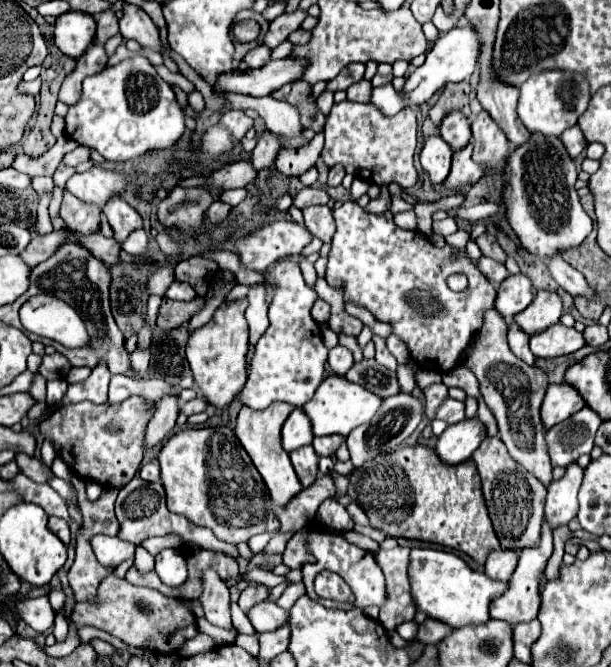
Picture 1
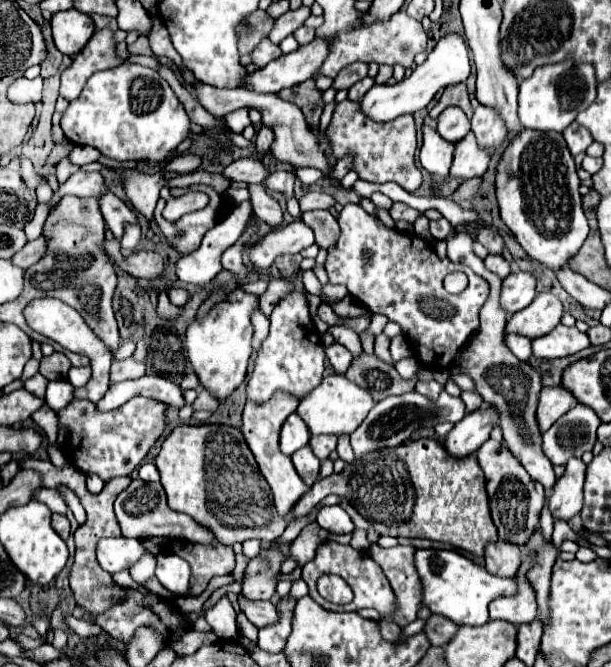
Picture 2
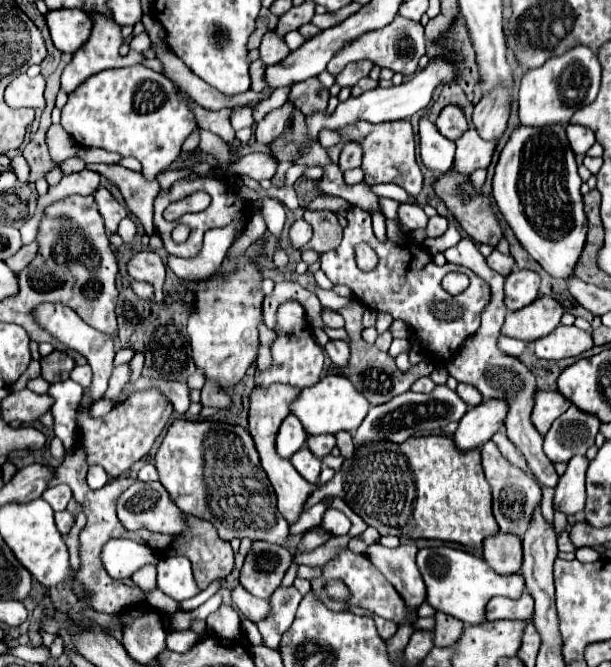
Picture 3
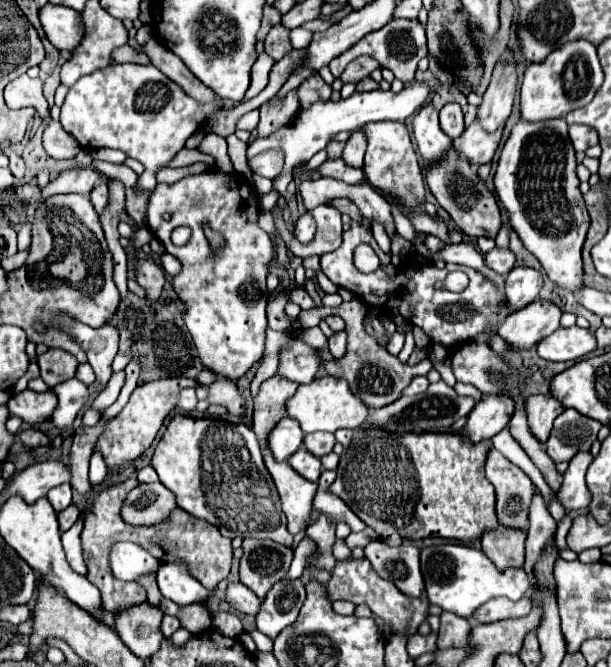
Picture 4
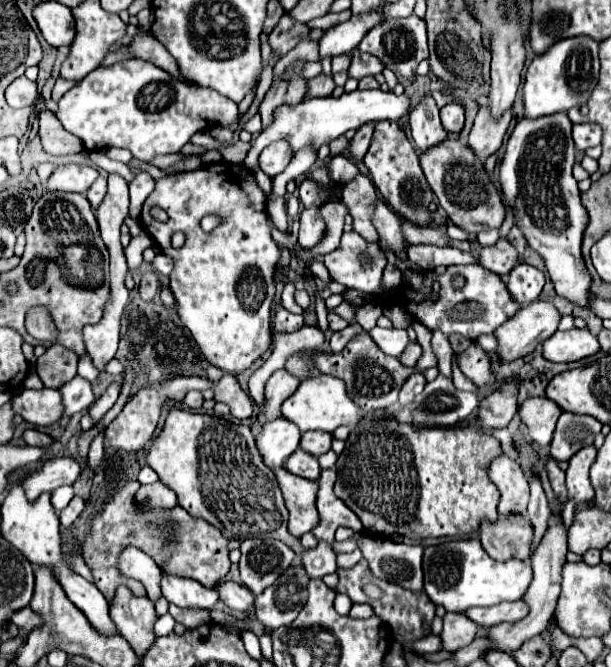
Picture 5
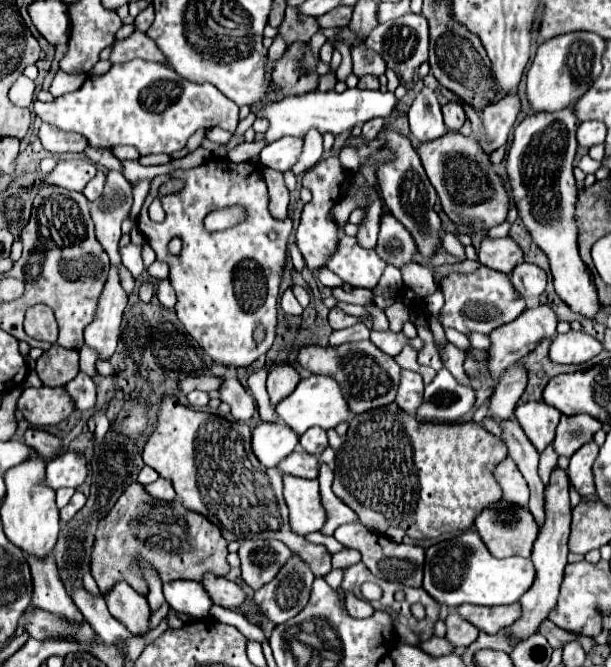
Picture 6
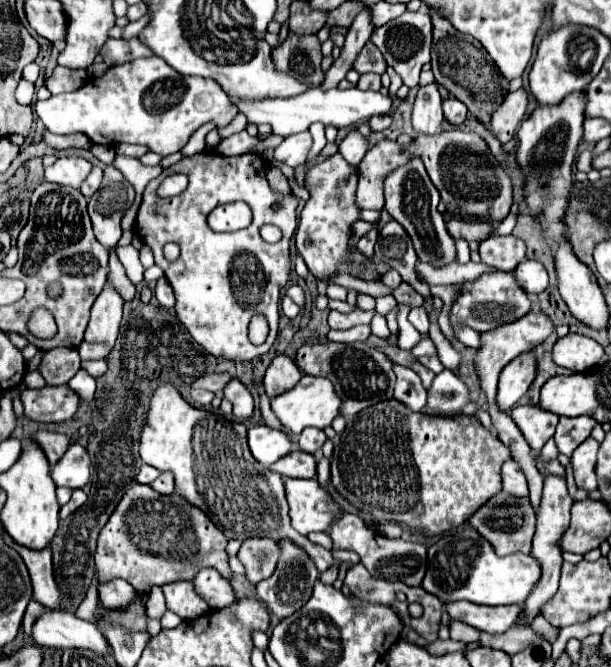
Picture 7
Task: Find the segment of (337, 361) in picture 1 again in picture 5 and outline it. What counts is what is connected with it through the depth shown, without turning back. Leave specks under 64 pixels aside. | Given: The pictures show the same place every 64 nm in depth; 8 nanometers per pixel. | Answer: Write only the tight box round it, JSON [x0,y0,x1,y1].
[330,324,362,354]

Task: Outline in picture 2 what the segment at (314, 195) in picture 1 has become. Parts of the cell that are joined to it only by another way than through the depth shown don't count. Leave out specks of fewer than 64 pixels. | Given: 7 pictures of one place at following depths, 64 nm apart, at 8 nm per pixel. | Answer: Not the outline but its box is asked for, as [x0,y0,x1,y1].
[300,192,336,212]

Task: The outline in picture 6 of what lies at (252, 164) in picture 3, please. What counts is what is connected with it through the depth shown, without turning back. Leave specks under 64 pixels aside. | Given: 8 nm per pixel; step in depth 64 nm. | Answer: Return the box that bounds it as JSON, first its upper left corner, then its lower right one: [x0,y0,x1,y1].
[260,136,302,172]

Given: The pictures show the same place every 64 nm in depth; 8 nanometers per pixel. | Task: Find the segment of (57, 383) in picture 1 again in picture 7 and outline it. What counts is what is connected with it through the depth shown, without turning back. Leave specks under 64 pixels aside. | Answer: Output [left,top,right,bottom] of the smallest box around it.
[68,370,96,404]

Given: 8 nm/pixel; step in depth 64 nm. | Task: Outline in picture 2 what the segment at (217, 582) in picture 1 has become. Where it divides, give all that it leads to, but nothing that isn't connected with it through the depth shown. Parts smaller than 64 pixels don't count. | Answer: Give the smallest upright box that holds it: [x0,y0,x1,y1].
[204,596,238,640]

